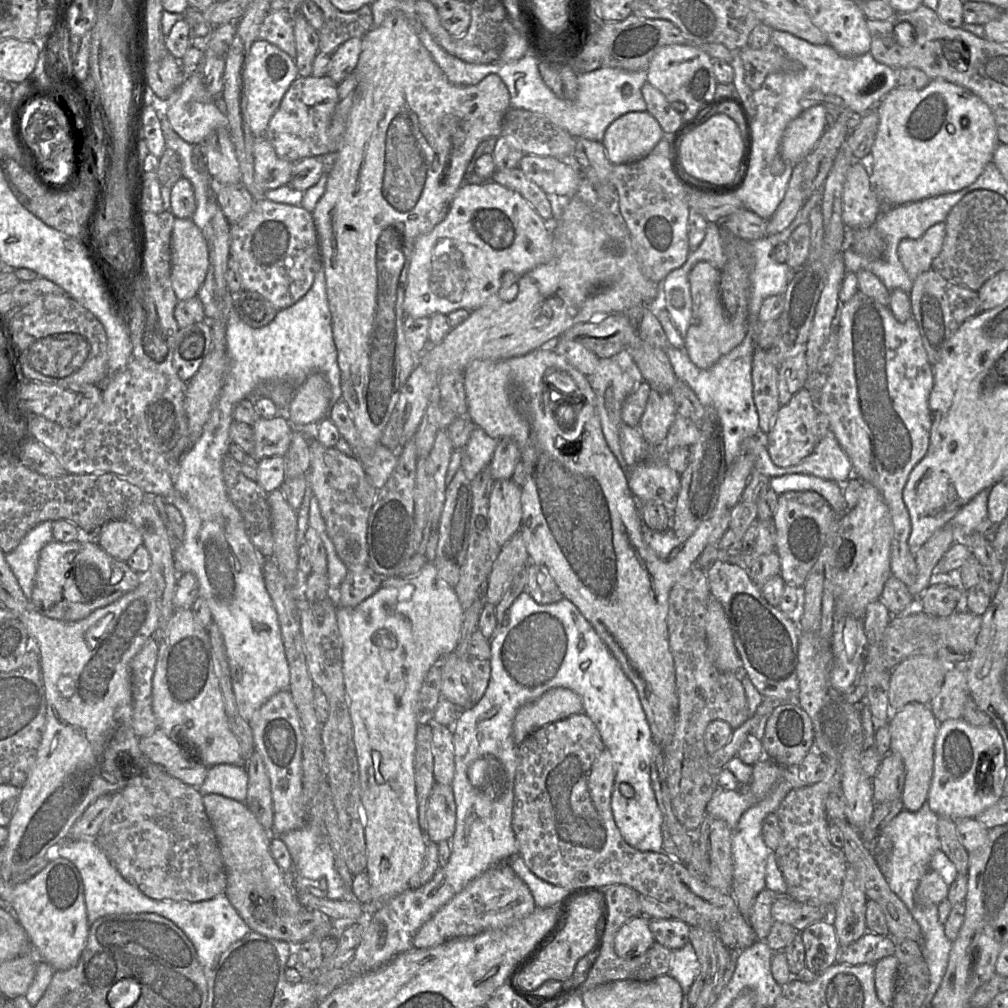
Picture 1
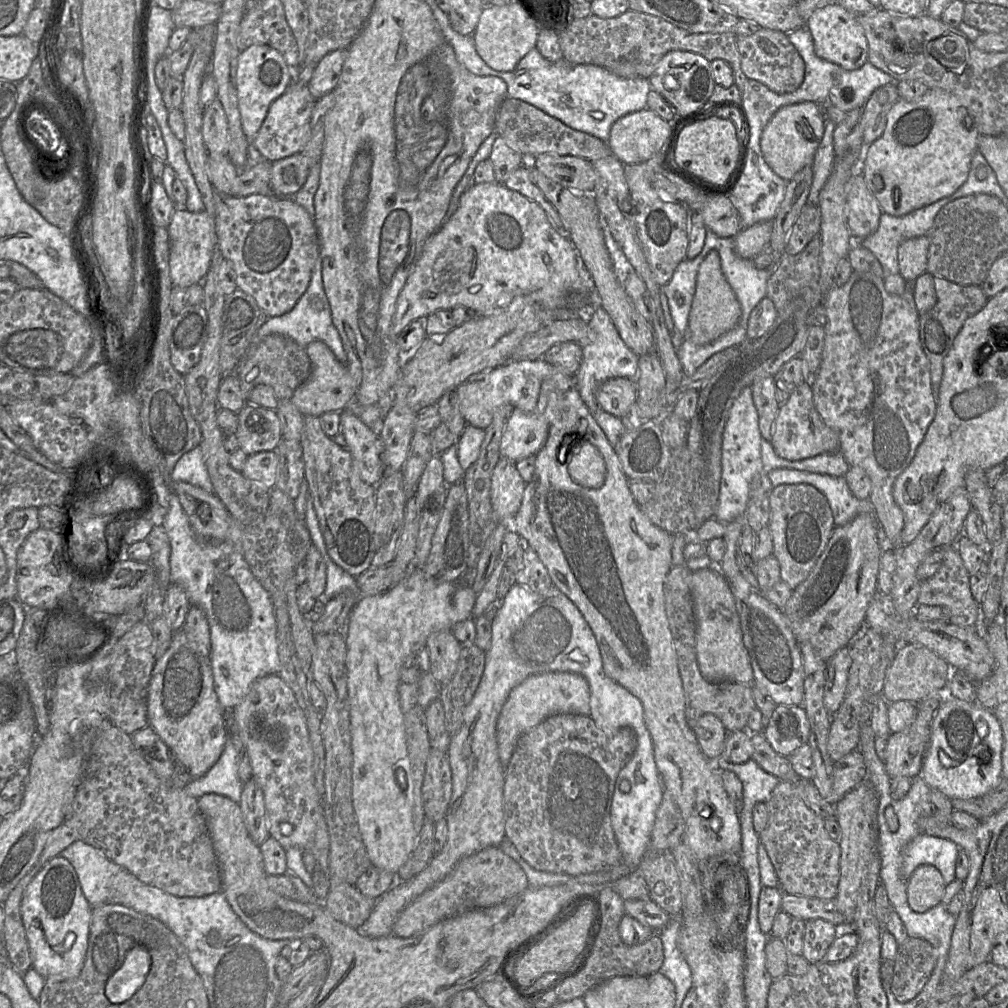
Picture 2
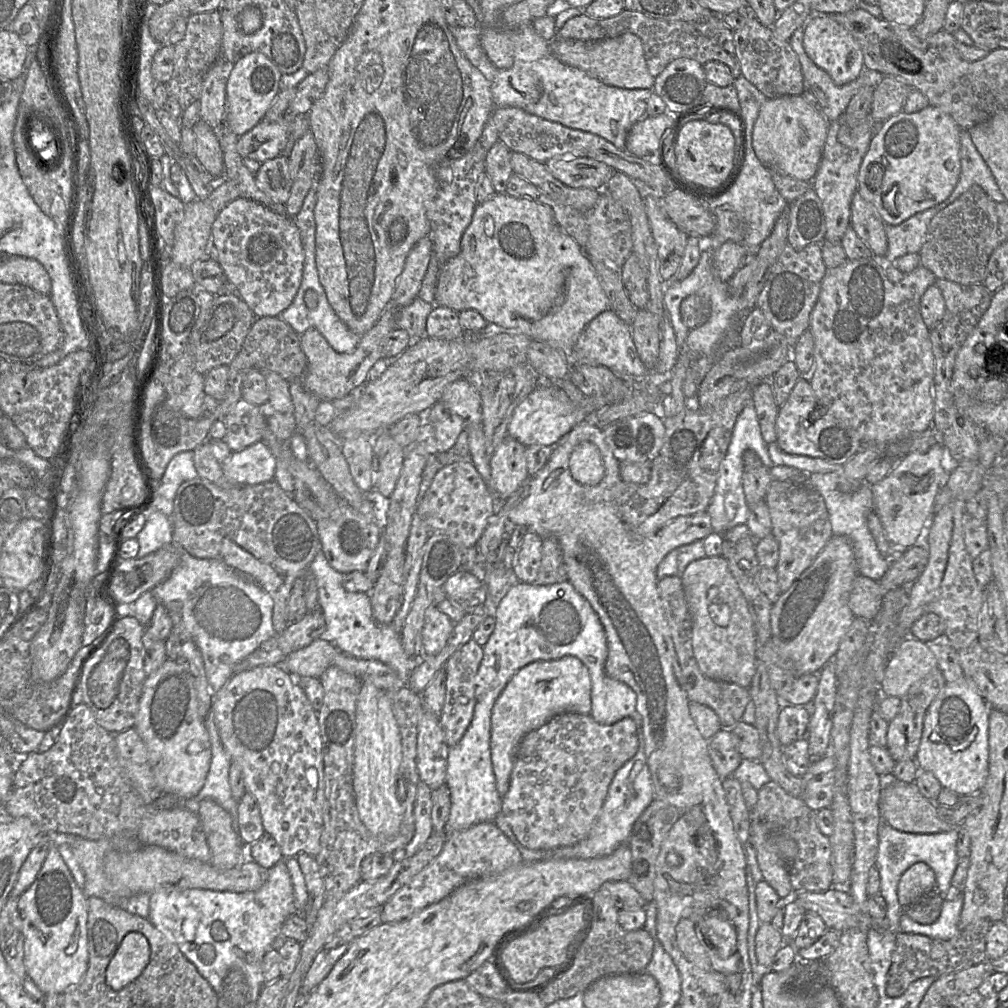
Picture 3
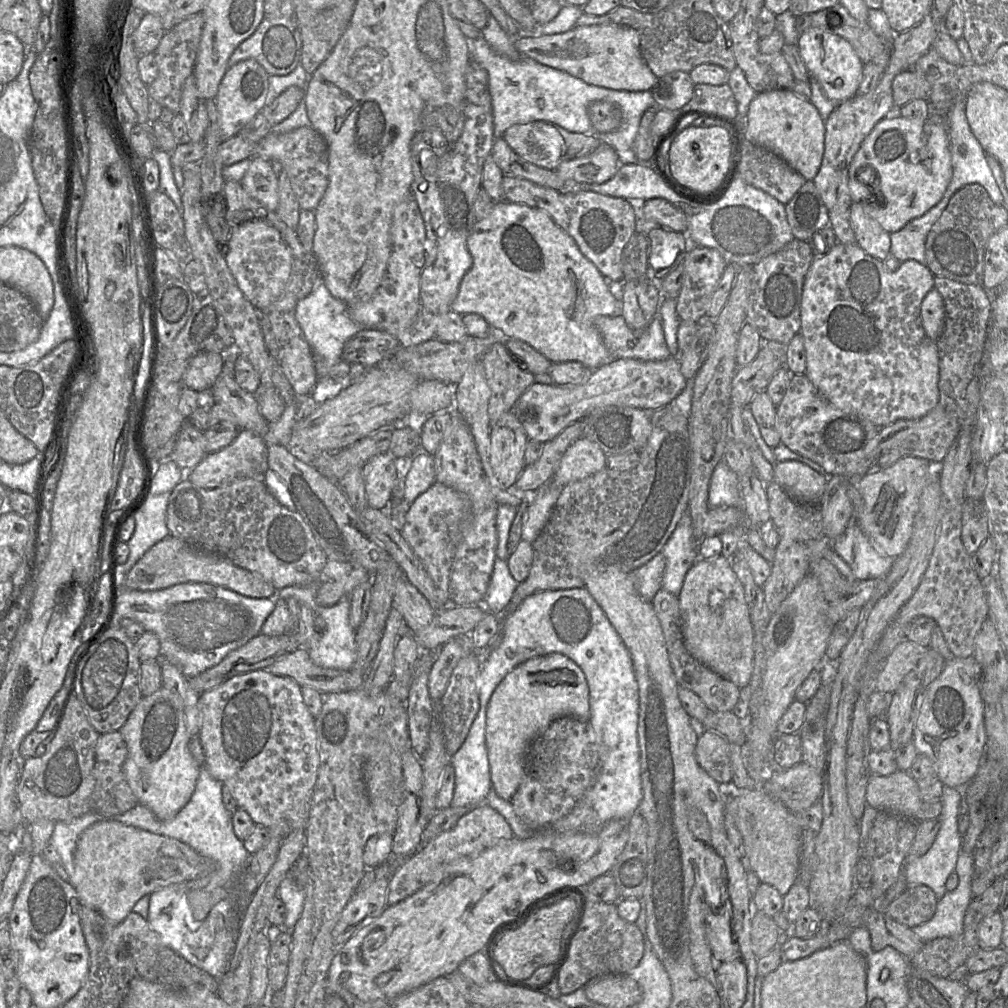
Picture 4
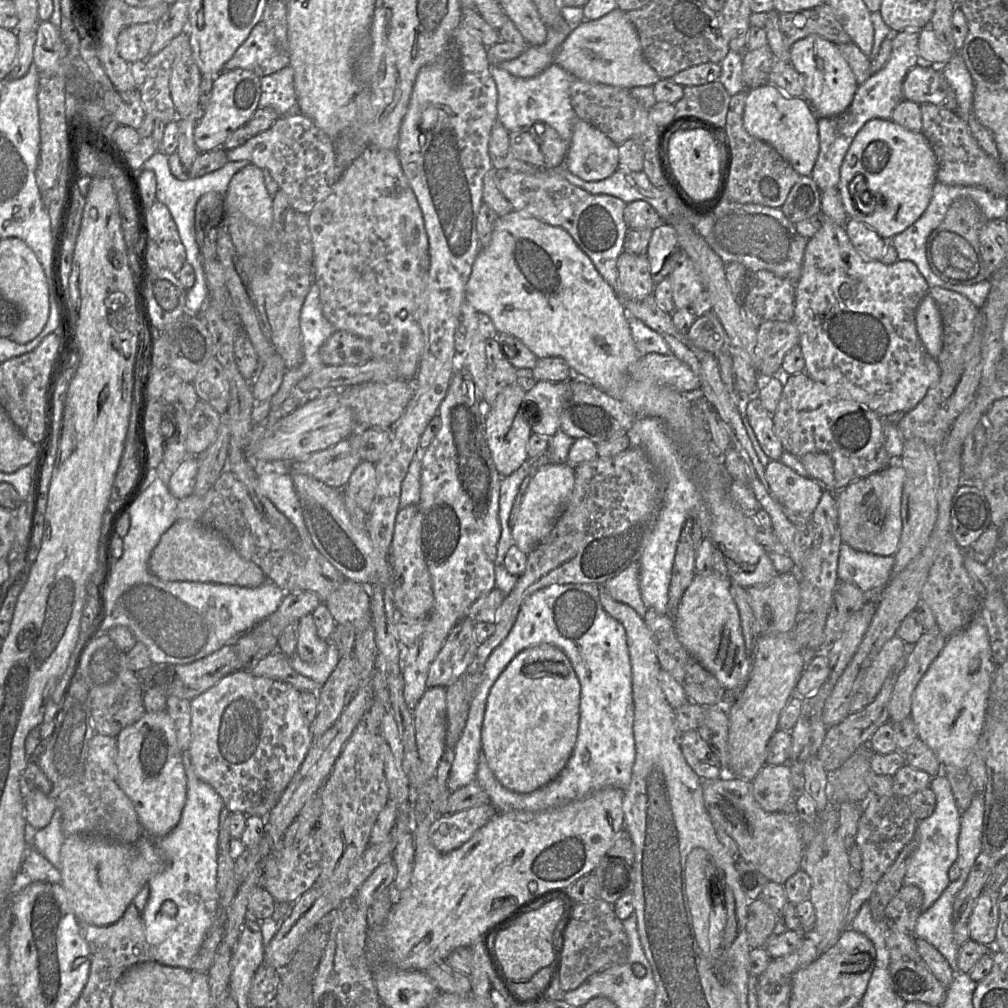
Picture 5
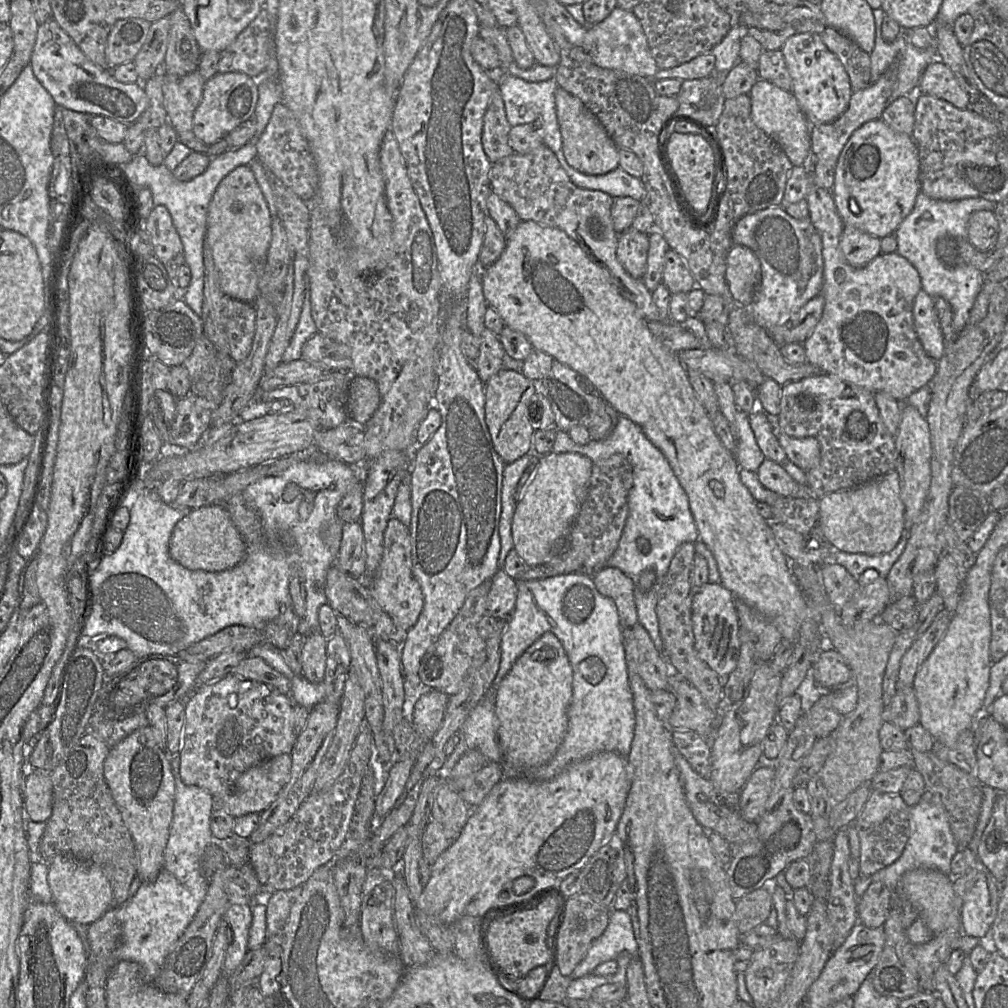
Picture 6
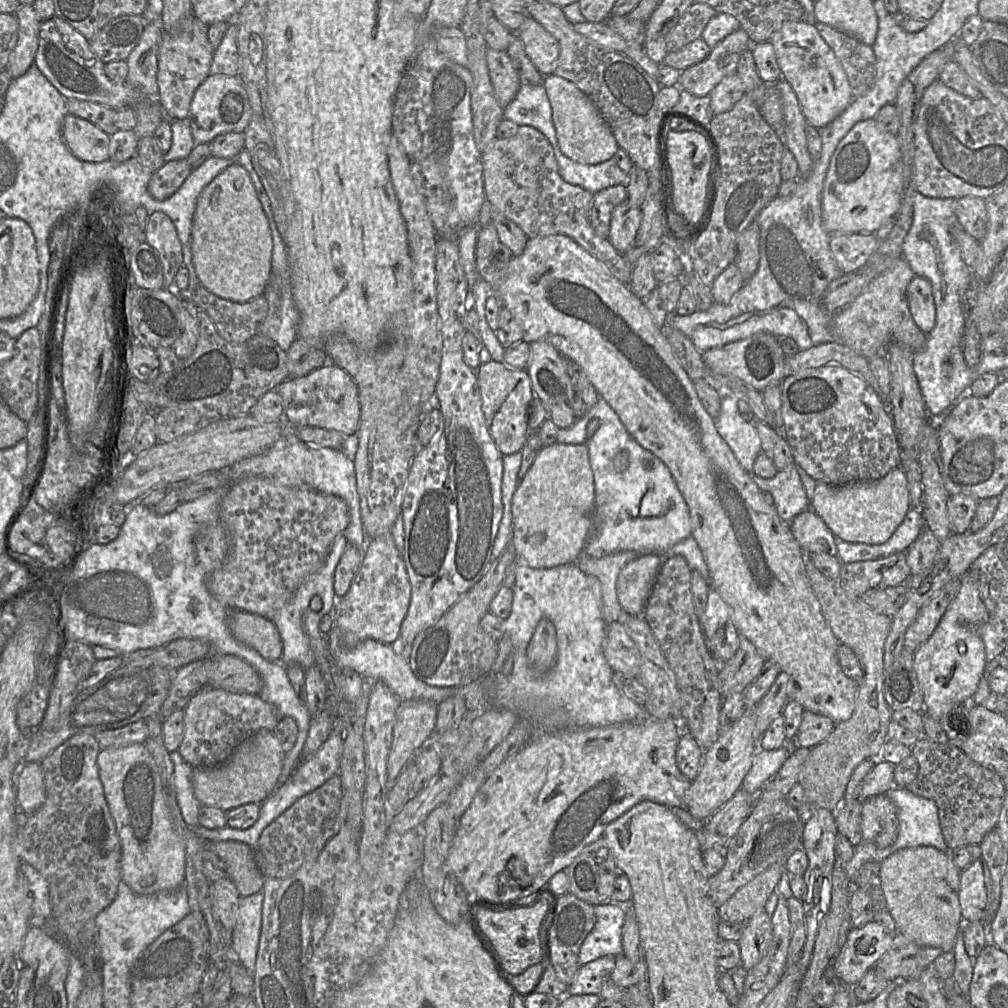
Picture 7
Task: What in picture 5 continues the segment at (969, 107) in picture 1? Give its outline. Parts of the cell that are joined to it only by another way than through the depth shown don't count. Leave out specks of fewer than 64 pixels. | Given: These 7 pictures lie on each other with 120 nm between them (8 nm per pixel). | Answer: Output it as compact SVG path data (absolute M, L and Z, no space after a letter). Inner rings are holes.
M872 119L857 133L840 170L838 190L848 215L864 222L886 240L911 226L927 209L937 183L937 160L922 132L912 132L892 120ZM857 185L868 185L868 193L857 193Z

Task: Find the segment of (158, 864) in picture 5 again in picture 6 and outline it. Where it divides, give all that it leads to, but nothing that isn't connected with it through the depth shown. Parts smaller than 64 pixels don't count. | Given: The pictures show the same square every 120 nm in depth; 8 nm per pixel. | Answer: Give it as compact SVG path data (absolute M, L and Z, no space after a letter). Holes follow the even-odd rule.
M56 855L49 865L48 883L53 905L69 922L83 926L99 920L112 906L113 894L108 877L102 867L67 855Z

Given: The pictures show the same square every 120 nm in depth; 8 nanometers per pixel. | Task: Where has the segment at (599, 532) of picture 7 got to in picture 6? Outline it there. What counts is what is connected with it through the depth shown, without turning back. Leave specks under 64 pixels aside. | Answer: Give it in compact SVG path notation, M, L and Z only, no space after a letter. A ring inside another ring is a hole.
M619 415L616 425L605 438L591 440L585 445L574 443L568 432L556 429L550 452L579 453L588 457L593 463L614 454L621 454L631 464L633 486L628 495L628 517L618 547L606 565L620 569L634 583L647 570L655 574L657 581L667 573L675 552L682 544L695 543L699 540L688 496L668 460L647 438L641 427L624 415Z

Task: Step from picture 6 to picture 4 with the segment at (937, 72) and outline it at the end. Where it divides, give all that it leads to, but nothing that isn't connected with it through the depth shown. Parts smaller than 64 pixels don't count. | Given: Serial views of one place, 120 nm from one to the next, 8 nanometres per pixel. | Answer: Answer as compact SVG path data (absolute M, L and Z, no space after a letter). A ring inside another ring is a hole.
M912 69L898 74L893 80L892 89L895 109L917 99L929 101L931 92L924 76Z

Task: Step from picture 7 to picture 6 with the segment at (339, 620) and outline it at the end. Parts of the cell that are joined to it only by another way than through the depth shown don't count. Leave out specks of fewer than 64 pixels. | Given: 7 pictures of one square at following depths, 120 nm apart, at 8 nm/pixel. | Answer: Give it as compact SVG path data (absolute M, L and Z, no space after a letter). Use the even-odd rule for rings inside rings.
M391 516L384 531L383 548L378 572L368 589L377 605L392 618L395 625L408 630L417 622L424 606L422 589L412 567L409 526Z

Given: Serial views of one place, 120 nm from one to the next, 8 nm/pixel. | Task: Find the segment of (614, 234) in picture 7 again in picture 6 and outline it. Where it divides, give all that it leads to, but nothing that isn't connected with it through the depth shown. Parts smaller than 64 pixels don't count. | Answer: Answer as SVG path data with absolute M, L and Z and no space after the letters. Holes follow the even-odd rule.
M630 227L618 236L617 259L635 279L642 279L647 269L648 235Z

